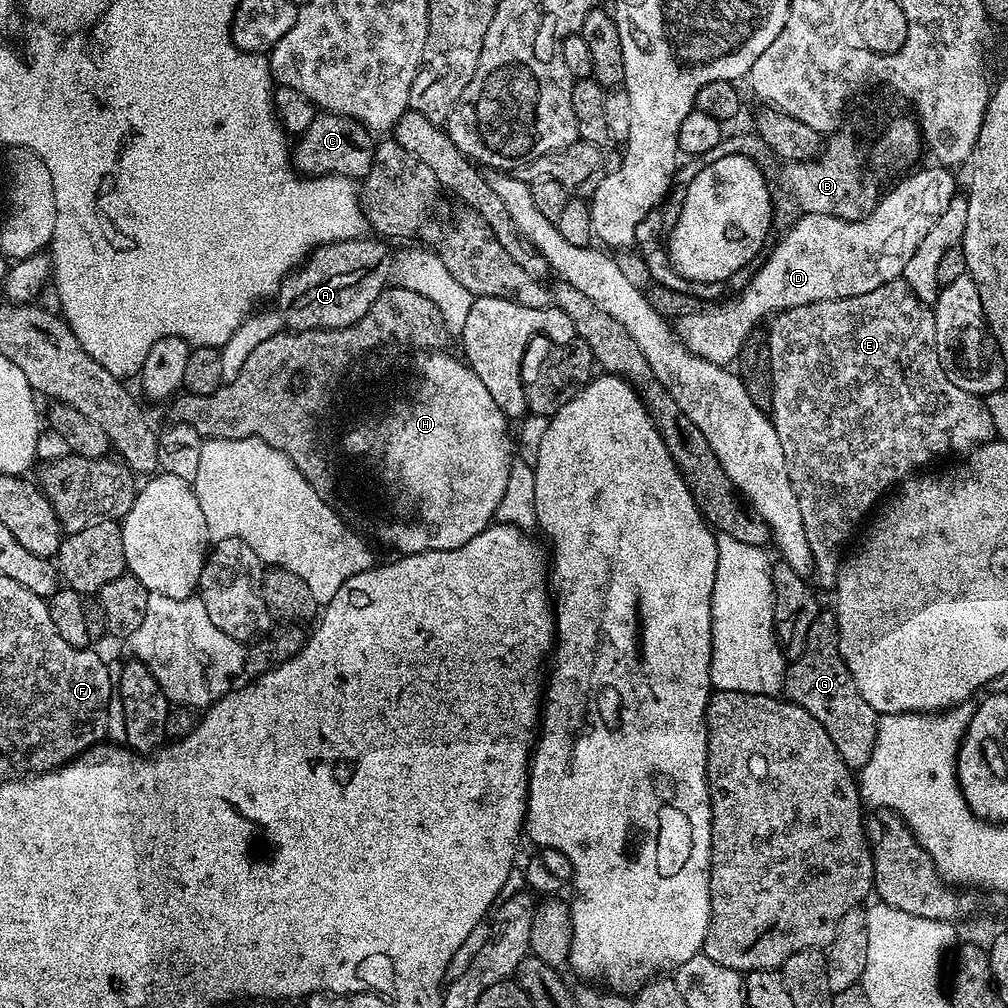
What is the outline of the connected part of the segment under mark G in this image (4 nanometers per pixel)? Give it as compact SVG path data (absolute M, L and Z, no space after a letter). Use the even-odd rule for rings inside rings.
M822 610L814 618L802 654L787 665L782 692L791 703L802 706L802 710L818 718L822 730L826 730L848 768L859 770L870 762L870 754L874 754L878 713L862 694L858 694L858 686L842 658L835 611Z

